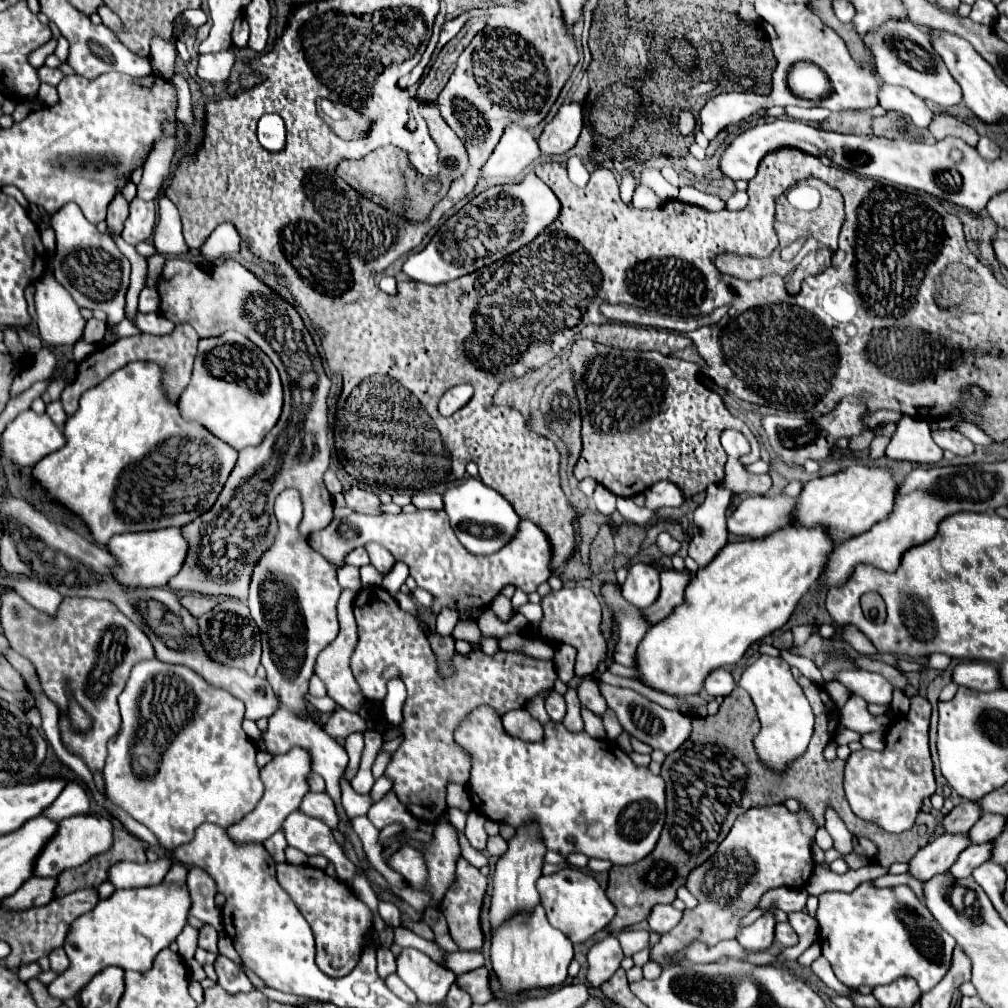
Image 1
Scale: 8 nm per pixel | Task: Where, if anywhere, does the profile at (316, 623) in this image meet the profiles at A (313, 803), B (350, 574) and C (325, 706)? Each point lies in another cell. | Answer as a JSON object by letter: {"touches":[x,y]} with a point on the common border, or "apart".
{"A":{"touches":[334,806]},"B":{"touches":[338,581]},"C":{"touches":[307,702]}}

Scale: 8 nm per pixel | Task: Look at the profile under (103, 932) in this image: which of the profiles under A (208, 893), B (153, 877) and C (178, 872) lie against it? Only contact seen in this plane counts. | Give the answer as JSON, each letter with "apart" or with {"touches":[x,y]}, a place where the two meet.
{"A":{"touches":[189,898]},"B":{"touches":[139,887]},"C":{"touches":[173,884]}}

